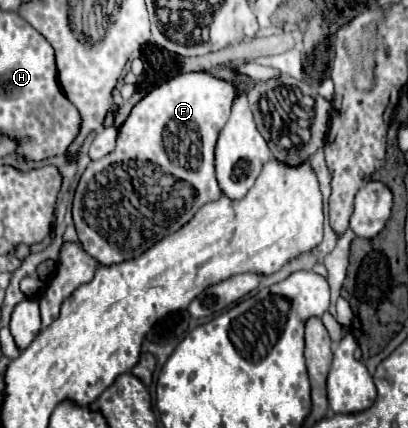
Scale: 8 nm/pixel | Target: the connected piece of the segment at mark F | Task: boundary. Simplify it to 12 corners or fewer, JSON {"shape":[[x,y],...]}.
{"shape":[[184,73],[90,161],[72,217],[130,261],[222,197],[214,145],[236,89]]}

